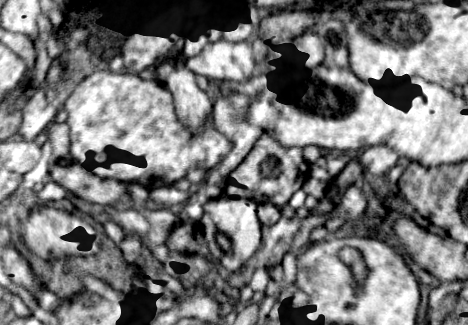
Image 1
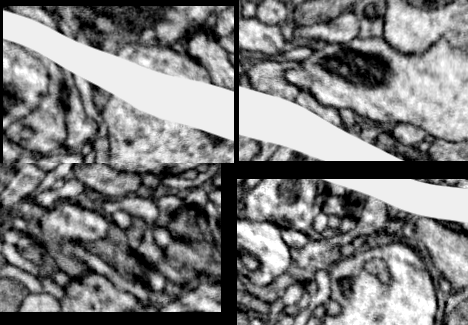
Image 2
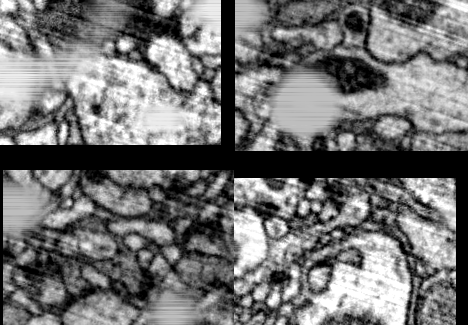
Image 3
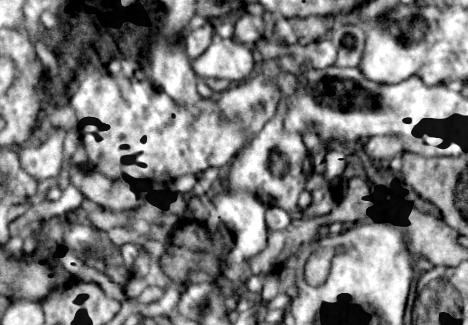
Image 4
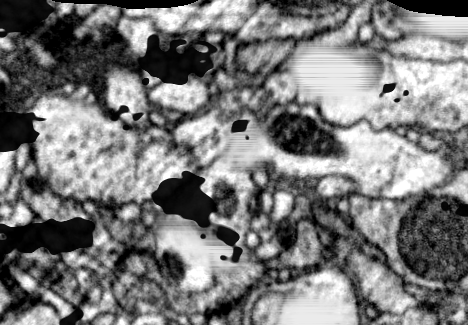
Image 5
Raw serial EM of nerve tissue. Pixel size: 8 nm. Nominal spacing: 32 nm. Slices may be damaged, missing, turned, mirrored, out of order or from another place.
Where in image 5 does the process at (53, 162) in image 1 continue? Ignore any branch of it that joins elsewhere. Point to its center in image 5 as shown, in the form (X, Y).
(61, 215)

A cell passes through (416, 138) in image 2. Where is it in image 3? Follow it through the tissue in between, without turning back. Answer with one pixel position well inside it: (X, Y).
(388, 128)

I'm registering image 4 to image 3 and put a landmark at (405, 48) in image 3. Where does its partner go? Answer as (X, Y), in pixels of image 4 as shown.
(397, 71)

